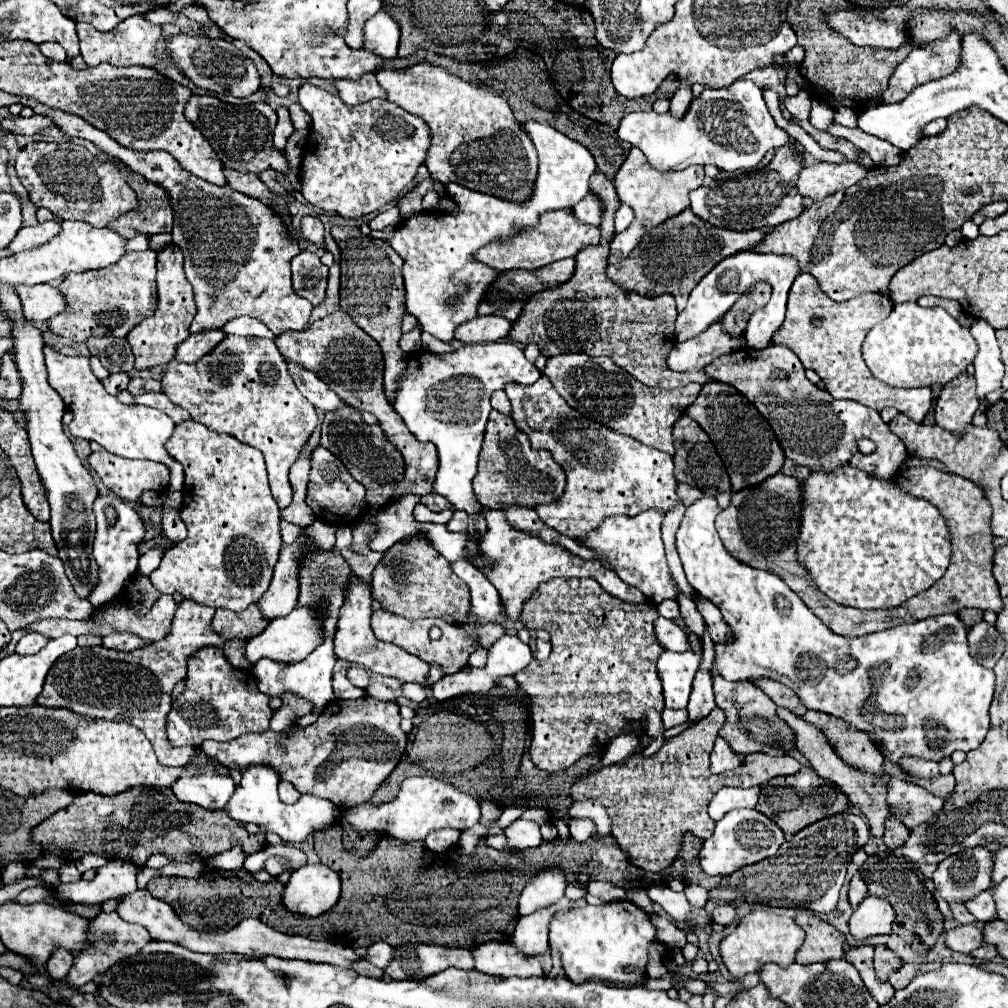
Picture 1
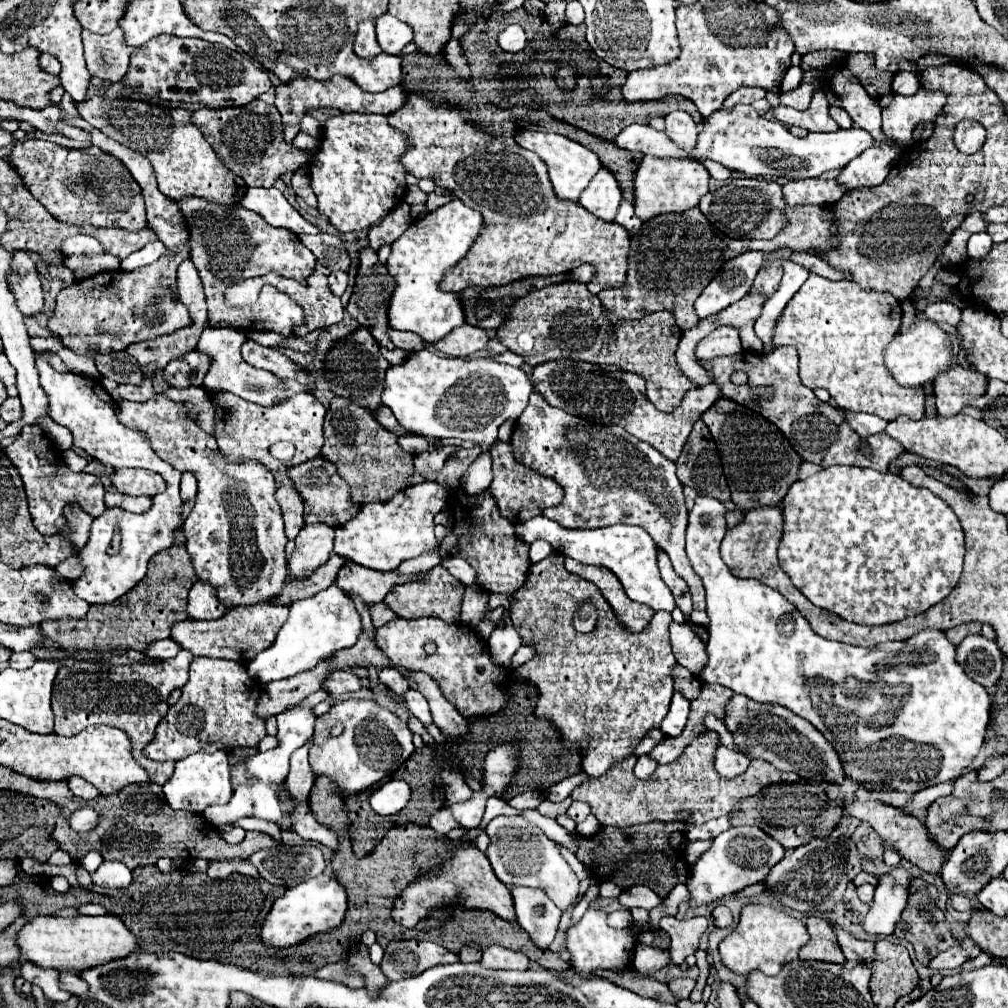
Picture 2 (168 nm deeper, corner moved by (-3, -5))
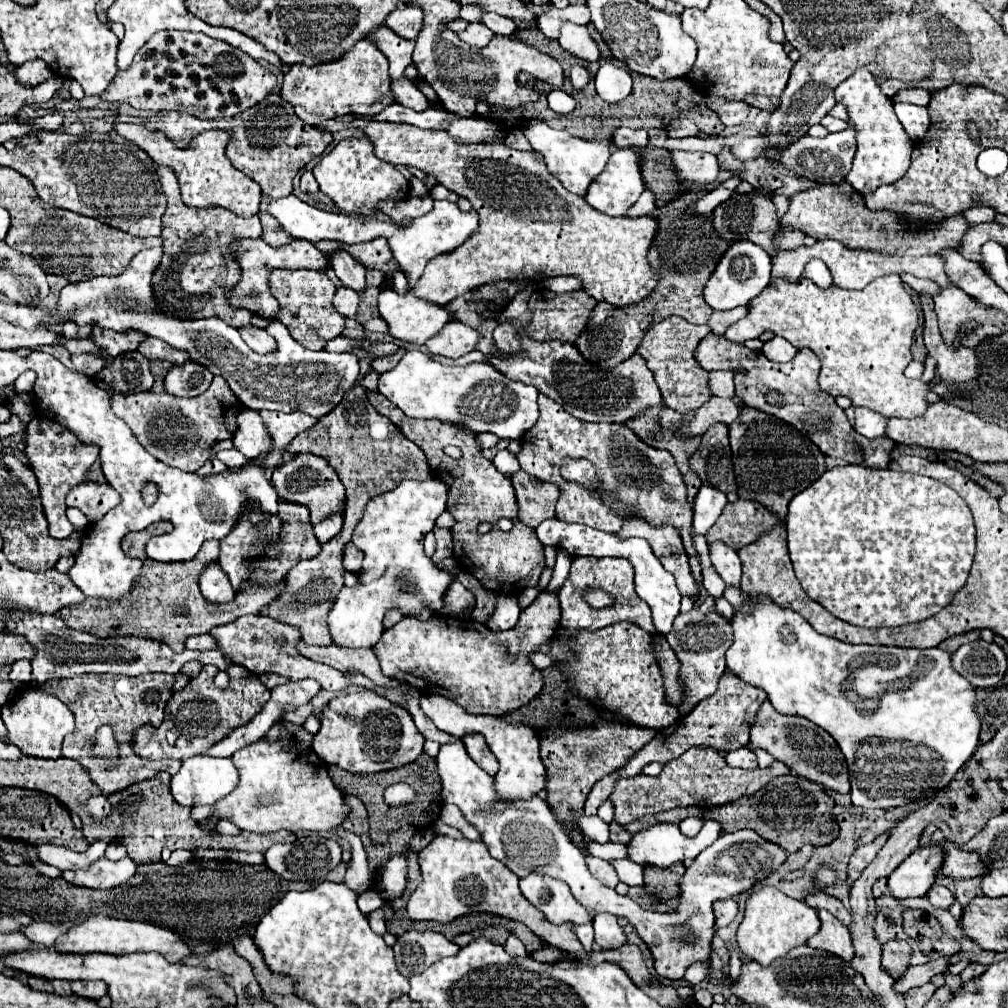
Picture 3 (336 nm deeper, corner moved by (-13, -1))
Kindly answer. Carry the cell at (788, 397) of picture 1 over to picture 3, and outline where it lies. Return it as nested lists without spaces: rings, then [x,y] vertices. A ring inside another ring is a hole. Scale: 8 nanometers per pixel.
[[[706,335],[698,349],[696,359],[706,371],[714,369],[728,369],[734,371],[736,383],[736,397],[742,397],[744,405],[766,411],[802,431],[810,441],[818,445],[818,449],[828,457],[844,459],[846,463],[858,463],[866,467],[886,469],[890,463],[890,453],[894,449],[894,441],[890,437],[866,439],[854,431],[850,425],[844,409],[840,409],[832,395],[818,389],[818,373],[820,373],[820,359],[810,349],[800,349],[796,357],[788,363],[774,363],[762,357],[760,351],[750,351],[746,345],[736,345],[726,341],[720,335]],[[738,367],[744,367],[746,373],[740,373]]]

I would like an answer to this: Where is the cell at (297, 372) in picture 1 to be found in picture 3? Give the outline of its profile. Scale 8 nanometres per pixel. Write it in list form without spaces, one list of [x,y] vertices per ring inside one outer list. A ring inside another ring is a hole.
[[[248,325],[248,327],[240,327],[240,333],[242,333],[242,339],[246,341],[246,345],[252,351],[256,351],[260,355],[274,353],[274,339],[264,329]]]

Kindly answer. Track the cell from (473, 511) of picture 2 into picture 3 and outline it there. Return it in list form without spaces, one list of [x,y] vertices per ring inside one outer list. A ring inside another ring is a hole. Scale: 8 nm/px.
[[[368,391],[368,399],[378,413],[388,417],[410,441],[414,441],[426,453],[434,475],[446,481],[448,511],[456,519],[456,525],[452,527],[454,559],[462,565],[462,569],[472,573],[480,581],[480,585],[492,593],[518,595],[526,587],[536,587],[544,569],[544,545],[538,541],[534,529],[522,525],[516,519],[516,497],[510,477],[498,473],[494,465],[482,457],[482,451],[476,445],[476,435],[472,431],[434,419],[410,419],[396,405],[390,405],[390,401],[382,397],[382,393]],[[446,445],[456,445],[462,451],[462,457],[448,457],[444,453]],[[502,517],[516,521],[510,531],[500,531],[494,527],[496,521]],[[482,523],[490,523],[492,529],[480,533],[478,527]]]

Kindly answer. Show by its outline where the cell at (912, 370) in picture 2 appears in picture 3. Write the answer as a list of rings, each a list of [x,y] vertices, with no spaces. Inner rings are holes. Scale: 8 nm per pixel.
[[[912,359],[904,371],[904,375],[910,379],[920,379],[922,373],[924,373],[924,361],[916,361],[916,359]]]

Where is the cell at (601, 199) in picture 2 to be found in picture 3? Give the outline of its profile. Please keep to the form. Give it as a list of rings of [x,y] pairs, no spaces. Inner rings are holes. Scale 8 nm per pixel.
[[[614,149],[604,171],[588,187],[586,201],[588,201],[588,205],[592,205],[598,211],[618,217],[618,215],[626,215],[626,211],[638,201],[642,191],[644,191],[644,183],[642,183],[642,175],[640,175],[638,149]]]

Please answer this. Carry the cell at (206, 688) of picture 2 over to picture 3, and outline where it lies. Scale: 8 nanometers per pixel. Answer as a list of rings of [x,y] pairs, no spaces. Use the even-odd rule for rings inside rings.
[[[204,665],[200,675],[190,679],[190,683],[180,691],[180,693],[174,693],[170,703],[166,705],[166,713],[164,713],[164,723],[160,727],[152,727],[152,725],[142,725],[136,733],[134,733],[134,751],[144,757],[144,759],[188,759],[192,755],[198,755],[198,753],[204,753],[206,749],[210,749],[210,745],[218,743],[222,737],[230,735],[236,727],[248,723],[260,709],[262,705],[270,699],[270,689],[262,685],[260,677],[250,673],[246,667],[242,665],[230,665],[226,669],[226,673],[230,675],[230,687],[226,689],[218,689],[214,687],[212,679],[214,675],[218,673],[218,667],[214,665]]]

